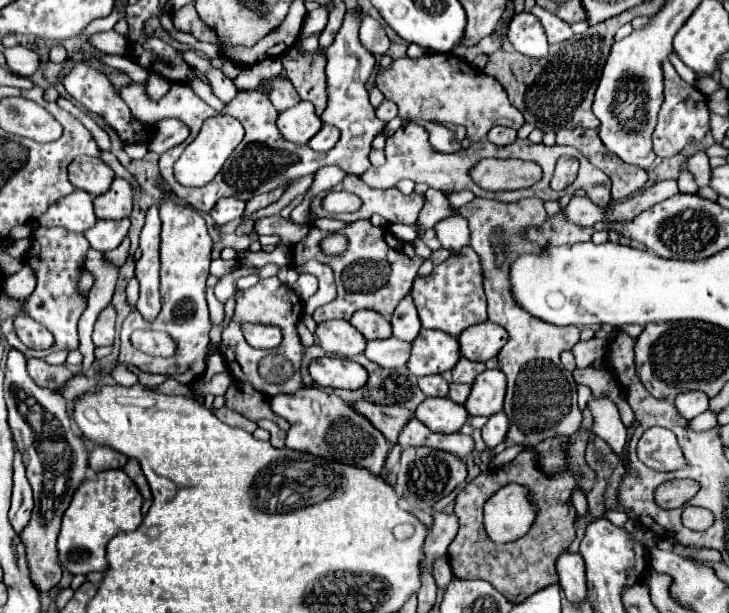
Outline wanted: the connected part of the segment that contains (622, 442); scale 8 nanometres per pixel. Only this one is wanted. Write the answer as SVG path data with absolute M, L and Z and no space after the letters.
M606 395L590 397L588 409L592 411L594 417L592 431L598 437L602 437L610 445L610 449L618 455L618 459L622 459L626 465L626 427L620 421L616 403Z

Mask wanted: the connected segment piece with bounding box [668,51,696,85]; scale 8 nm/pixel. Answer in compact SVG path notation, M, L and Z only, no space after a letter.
M672 51L668 59L670 59L670 63L674 65L674 69L678 71L678 75L680 75L682 79L686 79L690 85L694 85L694 81L696 81L696 73L694 73L688 65L684 65L684 63L682 63L682 59L678 57L678 53L674 53L674 51Z

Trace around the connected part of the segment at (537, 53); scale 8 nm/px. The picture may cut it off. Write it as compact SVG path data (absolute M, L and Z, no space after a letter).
M526 11L514 15L508 27L508 41L518 53L528 57L540 59L540 57L546 57L548 53L548 41L538 17Z

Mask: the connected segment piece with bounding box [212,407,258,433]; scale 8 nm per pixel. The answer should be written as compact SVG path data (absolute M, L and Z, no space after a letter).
M220 407L220 409L212 409L212 413L220 419L220 421L230 425L230 427L239 427L248 431L248 433L254 433L258 428L258 425L250 419L246 419L244 415L236 413L236 411L228 409L228 407Z

